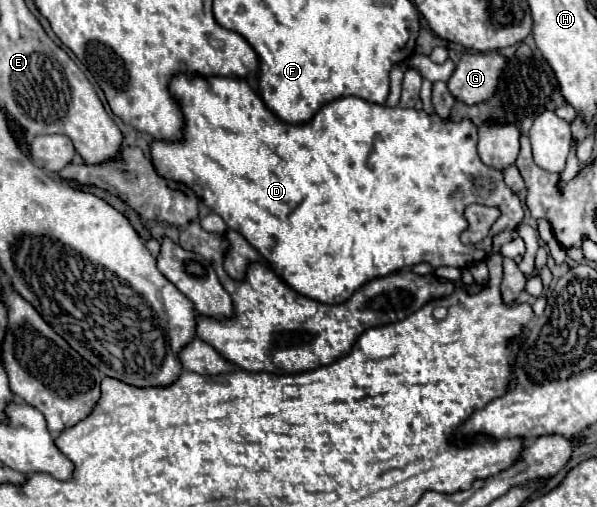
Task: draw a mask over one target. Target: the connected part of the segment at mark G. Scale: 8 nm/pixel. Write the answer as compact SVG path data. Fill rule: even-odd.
M465 53L447 81L457 101L475 105L493 97L505 59L497 53Z

